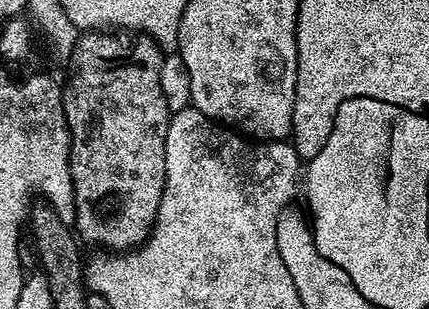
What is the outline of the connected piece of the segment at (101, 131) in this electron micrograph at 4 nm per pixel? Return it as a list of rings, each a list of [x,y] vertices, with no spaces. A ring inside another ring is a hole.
[[[86,30],[79,35],[68,59],[70,77],[64,80],[62,89],[63,112],[70,128],[70,172],[74,187],[75,220],[73,227],[83,241],[90,244],[99,244],[102,250],[113,250],[119,254],[133,250],[149,238],[154,228],[154,219],[160,210],[160,198],[164,194],[166,181],[166,139],[170,125],[171,110],[165,104],[164,93],[160,88],[160,70],[164,57],[163,49],[151,36],[131,34],[125,30]]]

